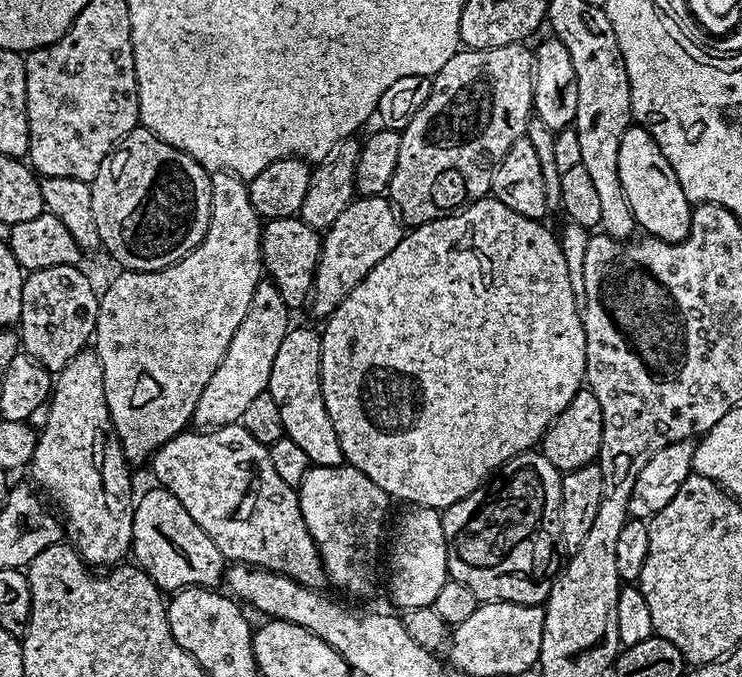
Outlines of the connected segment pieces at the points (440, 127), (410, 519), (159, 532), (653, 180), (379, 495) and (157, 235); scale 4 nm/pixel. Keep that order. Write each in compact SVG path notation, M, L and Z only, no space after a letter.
M519 43L511 44L510 46L498 46L497 48L461 50L450 58L450 62L446 62L446 66L442 66L440 72L436 73L432 81L430 98L426 98L422 110L418 110L418 114L414 114L414 118L405 126L403 132L400 133L402 150L398 150L398 169L406 170L408 168L408 192L401 194L401 204L398 204L398 208L402 213L403 219L407 223L409 220L409 225L415 226L421 223L422 217L435 218L447 213L449 210L459 209L465 202L483 200L491 193L492 179L496 173L496 167L502 162L502 158L506 158L506 150L510 150L510 146L514 146L514 142L525 139L528 121L534 116L534 109L532 107L532 65L534 63L534 52L531 47L524 47L528 46Z
M416 506L408 510L396 528L396 541L392 544L392 577L388 580L388 588L392 591L392 600L397 604L397 609L431 608L434 598L438 598L438 590L442 590L442 586L446 586L446 582L450 579L446 538L442 534L440 517L441 513L435 508Z
M152 486L152 489L145 494L144 497L135 501L132 510L132 546L131 555L136 555L135 563L147 574L147 576L156 583L165 593L175 594L182 588L211 588L215 589L216 584L225 579L226 561L224 555L218 550L218 546L214 546L214 542L206 534L206 530L202 530L202 526L198 526L198 522L194 522L194 518L190 518L190 514L186 514L186 506L182 506L182 502L178 502L178 498L172 492L167 492L165 488Z
M630 126L622 134L622 146L618 146L618 178L622 178L622 190L626 190L626 202L634 210L637 225L647 235L671 244L686 239L693 205L678 182L678 174L674 174L674 166L666 162L647 128Z
M347 462L338 466L309 467L300 483L298 495L306 530L310 530L316 548L320 551L327 579L356 596L370 595L376 584L376 571L380 568L380 547L384 544L384 523L388 520L390 497L384 493L382 486L370 482L362 470Z
M138 126L130 134L126 134L117 142L110 155L104 159L96 177L90 182L92 186L92 209L94 210L94 226L98 226L98 234L103 251L108 251L121 265L121 269L129 272L157 272L174 262L178 262L186 254L190 254L202 242L208 232L208 223L212 217L212 178L209 169L198 163L190 154L170 146L158 139L150 129Z

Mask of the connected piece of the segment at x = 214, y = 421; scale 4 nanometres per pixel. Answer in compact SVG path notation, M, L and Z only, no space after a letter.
M261 279L250 298L246 318L242 318L238 330L234 330L234 338L230 338L230 346L222 362L218 362L218 370L214 370L210 382L206 382L206 390L202 390L198 398L198 406L194 406L191 423L197 429L211 430L239 422L248 403L267 389L270 370L274 370L274 358L290 327L288 316L290 310L278 286L271 279Z

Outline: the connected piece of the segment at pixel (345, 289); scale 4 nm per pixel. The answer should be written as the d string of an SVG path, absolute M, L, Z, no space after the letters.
M378 195L353 199L352 204L342 210L338 222L323 233L320 261L310 297L310 309L314 315L321 318L331 316L346 294L350 294L350 290L354 290L354 286L358 286L358 282L362 282L362 278L366 278L366 274L370 274L370 270L374 270L374 266L378 266L378 262L382 262L382 258L386 258L394 246L398 246L402 220L394 204L384 199L388 198Z

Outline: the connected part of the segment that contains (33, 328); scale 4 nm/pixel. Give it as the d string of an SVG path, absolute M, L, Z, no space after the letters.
M74 264L50 266L25 275L18 335L25 356L37 360L47 372L60 372L96 335L100 298L88 276Z

